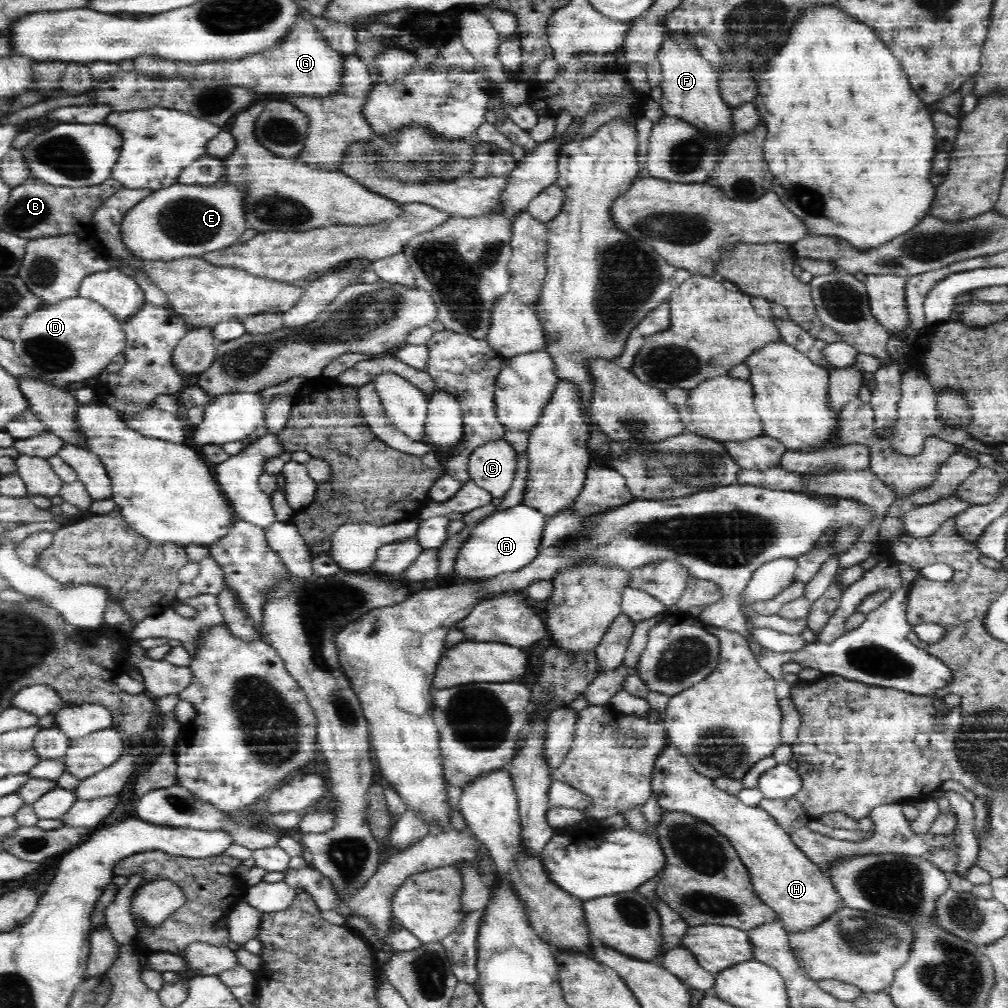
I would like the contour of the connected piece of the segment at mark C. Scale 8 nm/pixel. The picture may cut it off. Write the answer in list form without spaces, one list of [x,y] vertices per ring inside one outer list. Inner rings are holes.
[[[504,439],[479,446],[467,461],[474,483],[494,497],[502,497],[513,484],[517,452]]]

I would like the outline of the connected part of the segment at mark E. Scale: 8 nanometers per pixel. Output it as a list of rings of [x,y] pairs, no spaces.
[[[222,182],[212,184],[212,186],[176,183],[152,191],[124,215],[122,224],[120,224],[123,246],[135,258],[144,261],[169,261],[190,256],[201,257],[202,254],[232,246],[248,228],[246,215],[244,215],[246,195],[246,190],[242,189],[242,186],[226,185]]]

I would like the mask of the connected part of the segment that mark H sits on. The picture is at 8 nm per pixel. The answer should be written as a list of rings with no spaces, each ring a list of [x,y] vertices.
[[[669,741],[655,763],[652,782],[651,793],[662,808],[692,814],[732,843],[749,870],[750,881],[759,899],[776,912],[787,932],[812,930],[836,910],[844,908],[844,901],[830,877],[798,848],[770,813],[760,806],[746,806],[737,796],[714,786],[713,779],[695,772],[687,758]]]

